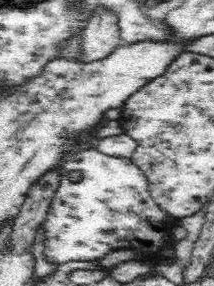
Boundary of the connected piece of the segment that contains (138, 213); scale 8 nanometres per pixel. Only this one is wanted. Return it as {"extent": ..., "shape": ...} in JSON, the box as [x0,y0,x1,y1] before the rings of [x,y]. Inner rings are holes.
{"extent":[37,148,180,265],"shape":[[[94,148],[80,150],[76,153],[70,152],[62,164],[62,171],[58,172],[58,181],[60,184],[56,192],[52,192],[52,200],[48,202],[44,220],[37,225],[44,230],[44,236],[46,236],[44,256],[48,262],[54,264],[64,264],[70,261],[94,263],[102,260],[112,250],[130,248],[132,252],[138,254],[134,261],[154,265],[158,258],[163,258],[167,248],[172,247],[172,240],[178,233],[174,224],[178,226],[180,218],[168,214],[154,203],[154,199],[150,198],[146,190],[145,174],[140,171],[136,163],[132,162],[131,158],[108,156]],[[75,170],[81,172],[81,179],[70,181],[67,174]]]}

